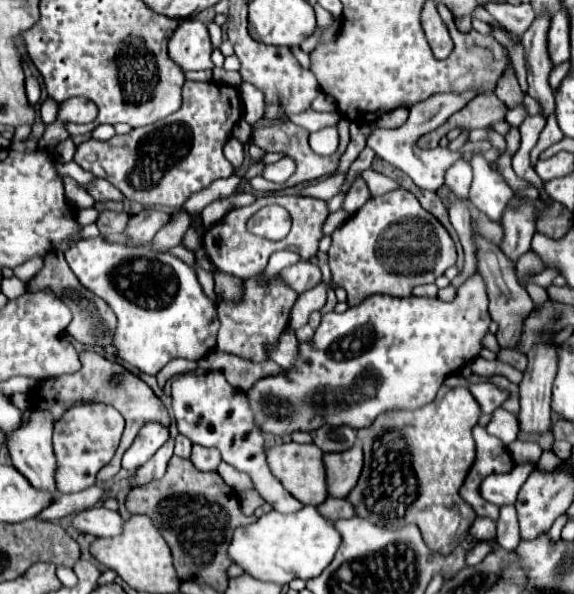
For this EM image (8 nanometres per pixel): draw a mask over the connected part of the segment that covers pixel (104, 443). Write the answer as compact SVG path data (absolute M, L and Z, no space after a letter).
M84 405L68 409L54 425L54 455L58 459L60 493L78 493L96 483L96 473L114 457L124 431L122 415L110 405Z

